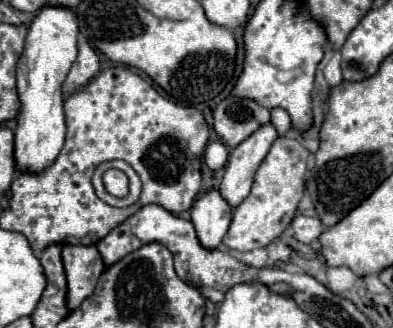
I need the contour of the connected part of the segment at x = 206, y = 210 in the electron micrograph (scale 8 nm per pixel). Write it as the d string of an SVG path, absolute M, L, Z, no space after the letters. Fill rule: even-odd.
M209 190L191 208L191 222L203 248L215 250L223 242L231 222L231 208L221 198L219 190Z

